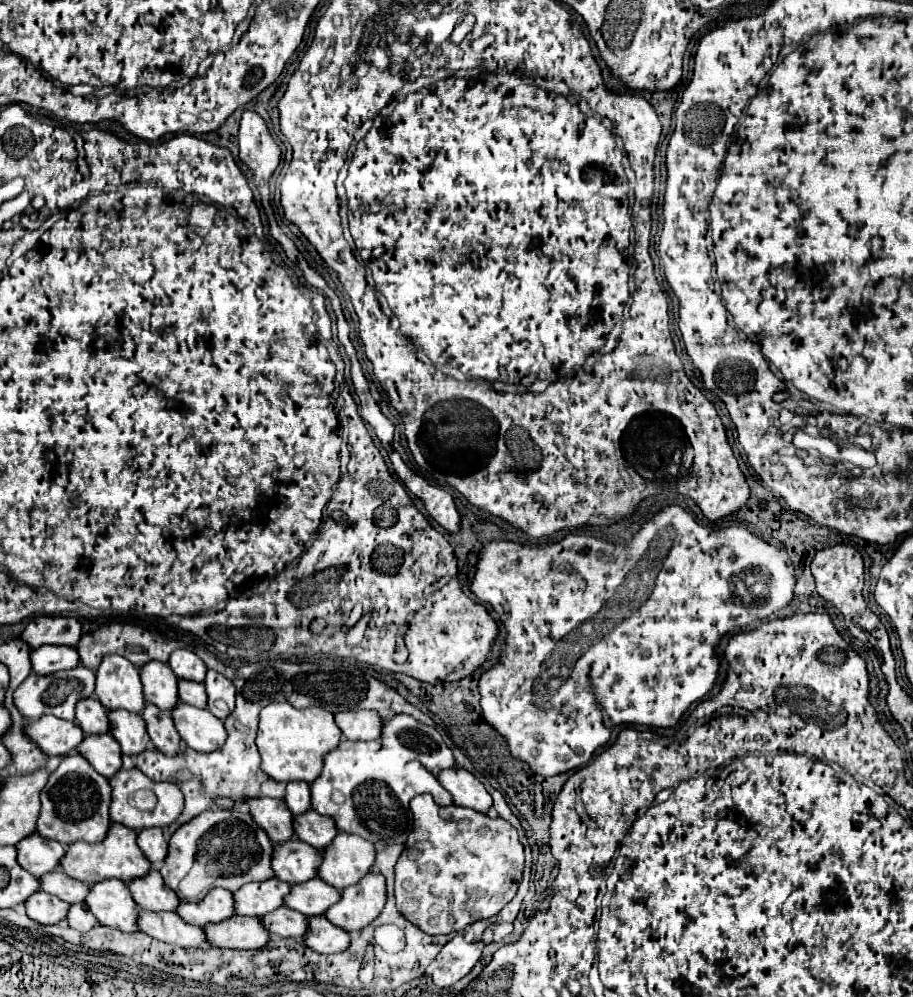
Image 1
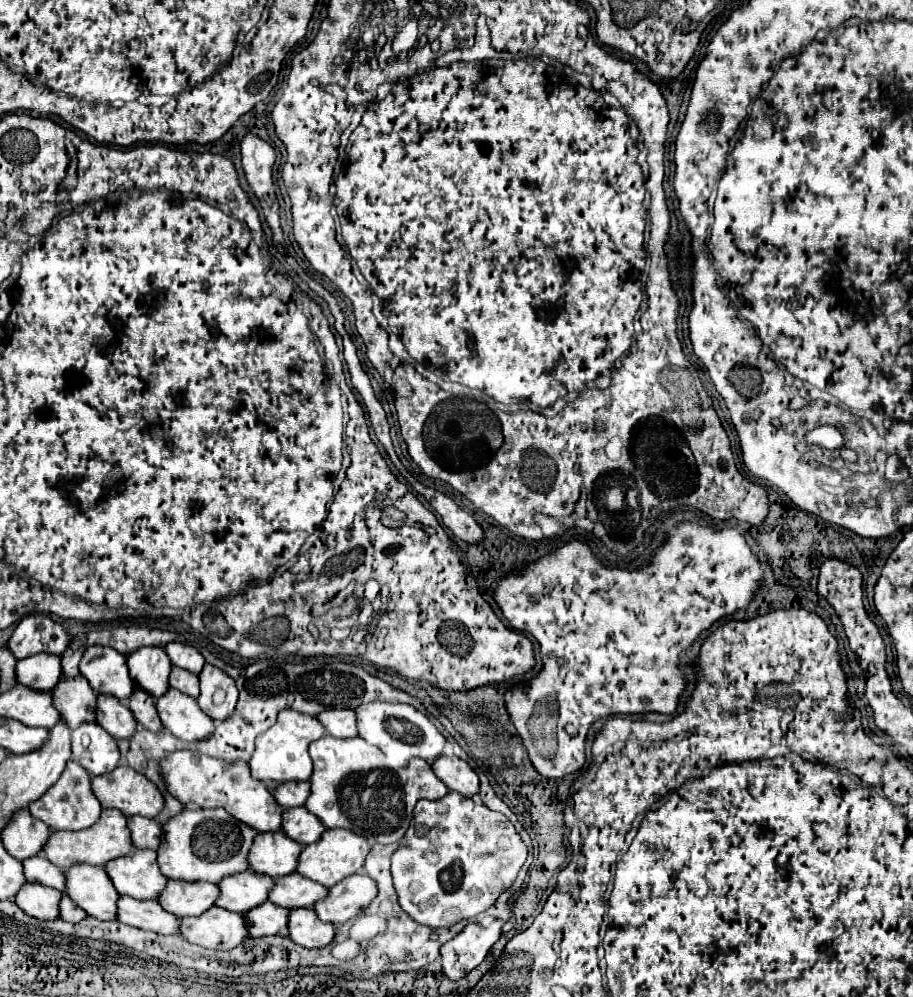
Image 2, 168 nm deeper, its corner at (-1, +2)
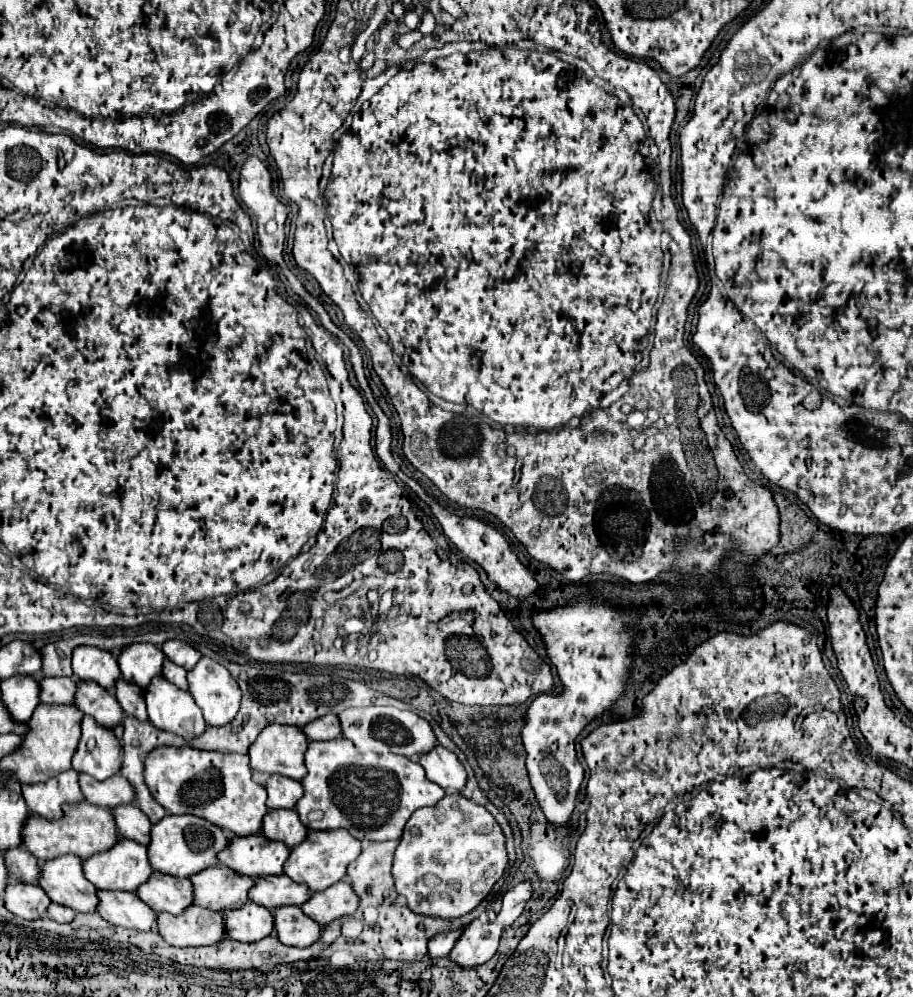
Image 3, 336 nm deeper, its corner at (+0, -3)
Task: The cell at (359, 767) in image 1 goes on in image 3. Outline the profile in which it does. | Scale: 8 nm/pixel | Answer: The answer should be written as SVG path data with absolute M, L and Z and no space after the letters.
M344 737L334 741L310 741L304 763L308 775L302 779L304 797L296 803L296 811L308 829L346 829L360 841L392 841L402 837L402 829L416 809L436 805L444 797L444 789L426 779L420 763L398 755L362 755L356 745Z

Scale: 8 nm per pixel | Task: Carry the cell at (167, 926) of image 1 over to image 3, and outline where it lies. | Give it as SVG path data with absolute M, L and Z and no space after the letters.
M98 891L98 913L112 925L136 931L150 931L158 913L150 909L138 895L124 891Z

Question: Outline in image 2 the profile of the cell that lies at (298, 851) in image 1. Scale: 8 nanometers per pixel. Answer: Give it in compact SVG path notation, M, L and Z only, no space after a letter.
M259 832L247 860L251 870L279 878L287 876L285 872L295 872L301 850L303 846L295 844L295 840L287 840L283 832Z

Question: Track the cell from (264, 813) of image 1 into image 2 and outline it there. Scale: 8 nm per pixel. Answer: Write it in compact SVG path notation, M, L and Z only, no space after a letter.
M179 750L171 756L159 760L161 776L165 780L167 792L175 796L183 806L197 804L199 808L225 808L239 822L255 828L257 832L275 832L281 824L281 806L275 802L273 794L267 792L265 782L255 780L249 774L249 764L245 760L225 762L199 752Z

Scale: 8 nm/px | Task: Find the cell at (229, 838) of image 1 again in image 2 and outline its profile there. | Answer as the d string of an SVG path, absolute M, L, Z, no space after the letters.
M185 808L169 822L163 824L163 838L157 850L157 862L163 876L173 880L207 880L219 882L231 872L243 872L249 868L247 852L257 836L257 830L247 824L239 824L223 808L203 810L203 808Z

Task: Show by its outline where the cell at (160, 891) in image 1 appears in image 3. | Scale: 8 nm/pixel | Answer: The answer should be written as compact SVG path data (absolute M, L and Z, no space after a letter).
M120 839L110 851L92 855L82 861L84 875L98 889L114 889L136 893L138 885L150 879L152 867L146 847L130 839Z

